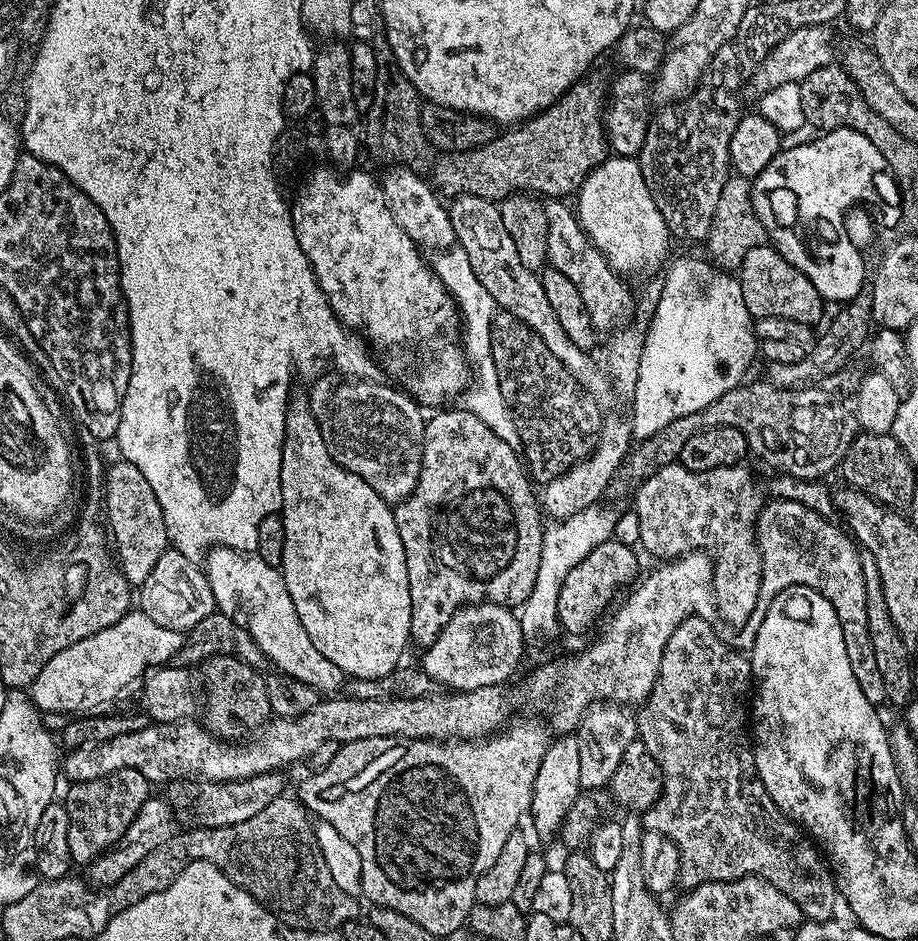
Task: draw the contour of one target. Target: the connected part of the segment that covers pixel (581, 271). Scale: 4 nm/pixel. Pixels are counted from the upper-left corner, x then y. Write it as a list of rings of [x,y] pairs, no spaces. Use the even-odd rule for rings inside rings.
[[[548,198],[543,201],[544,213],[548,219],[548,264],[553,268],[562,270],[574,286],[578,286],[578,294],[582,294],[582,302],[586,302],[586,314],[590,314],[590,322],[596,327],[597,333],[608,334],[613,330],[619,330],[629,323],[634,316],[634,292],[624,285],[625,277],[617,274],[606,262],[606,258],[588,241],[588,236],[580,228],[580,222],[576,218],[575,211],[568,208],[563,199]]]

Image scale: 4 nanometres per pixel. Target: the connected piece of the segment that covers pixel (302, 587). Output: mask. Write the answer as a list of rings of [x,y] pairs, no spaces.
[[[289,395],[288,409],[286,410],[286,430],[282,442],[282,470],[280,481],[282,482],[282,502],[280,512],[284,518],[284,529],[286,530],[286,546],[282,550],[282,571],[286,590],[290,590],[290,598],[294,602],[294,610],[298,610],[298,618],[302,626],[306,626],[306,634],[310,634],[310,642],[318,646],[318,654],[322,658],[330,658],[334,666],[343,672],[345,677],[356,679],[376,679],[390,674],[399,667],[405,659],[404,651],[410,645],[412,634],[412,603],[410,602],[410,578],[406,574],[406,554],[402,546],[402,538],[398,538],[398,526],[396,525],[396,513],[393,505],[385,502],[374,490],[370,490],[367,482],[362,482],[358,474],[346,470],[330,454],[323,438],[323,430],[319,428],[315,416],[311,412],[311,402],[307,395]]]

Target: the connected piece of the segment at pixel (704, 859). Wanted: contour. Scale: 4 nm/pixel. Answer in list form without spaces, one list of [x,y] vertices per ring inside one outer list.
[[[687,616],[670,634],[670,642],[666,642],[666,650],[662,654],[662,666],[658,666],[658,678],[650,690],[647,700],[638,708],[638,738],[646,744],[664,775],[664,790],[652,807],[643,813],[642,820],[651,832],[665,835],[676,844],[680,851],[679,883],[684,886],[708,884],[711,880],[737,880],[743,876],[760,876],[766,882],[778,886],[786,898],[790,898],[800,907],[805,918],[812,922],[833,919],[834,900],[838,895],[838,885],[833,869],[819,856],[821,853],[814,847],[813,841],[797,825],[785,816],[784,811],[766,794],[766,784],[758,778],[756,763],[752,757],[753,745],[750,743],[750,700],[748,704],[748,684],[750,685],[750,668],[747,663],[739,664],[732,656],[724,656],[720,660],[720,636],[711,624],[711,619],[702,616]]]

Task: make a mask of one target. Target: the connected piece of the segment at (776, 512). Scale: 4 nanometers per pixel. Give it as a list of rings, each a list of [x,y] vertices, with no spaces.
[[[772,498],[765,503],[756,520],[756,543],[760,546],[762,562],[760,596],[748,621],[735,631],[732,642],[738,648],[750,650],[774,598],[788,591],[790,586],[810,586],[834,607],[854,678],[866,700],[878,706],[885,701],[885,686],[866,626],[866,582],[862,582],[860,552],[855,539],[839,523],[832,522],[829,517],[793,500]]]

